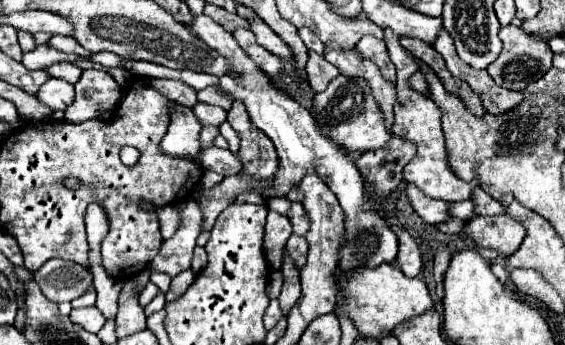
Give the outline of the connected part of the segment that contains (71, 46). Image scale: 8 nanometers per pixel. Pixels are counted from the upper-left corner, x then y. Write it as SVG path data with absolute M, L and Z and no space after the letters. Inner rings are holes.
M53 35L48 44L50 44L52 48L56 48L56 50L60 50L60 52L67 54L77 54L79 56L86 56L86 54L90 54L90 52L82 50L82 46L80 46L80 44L78 44L78 42L70 36Z

